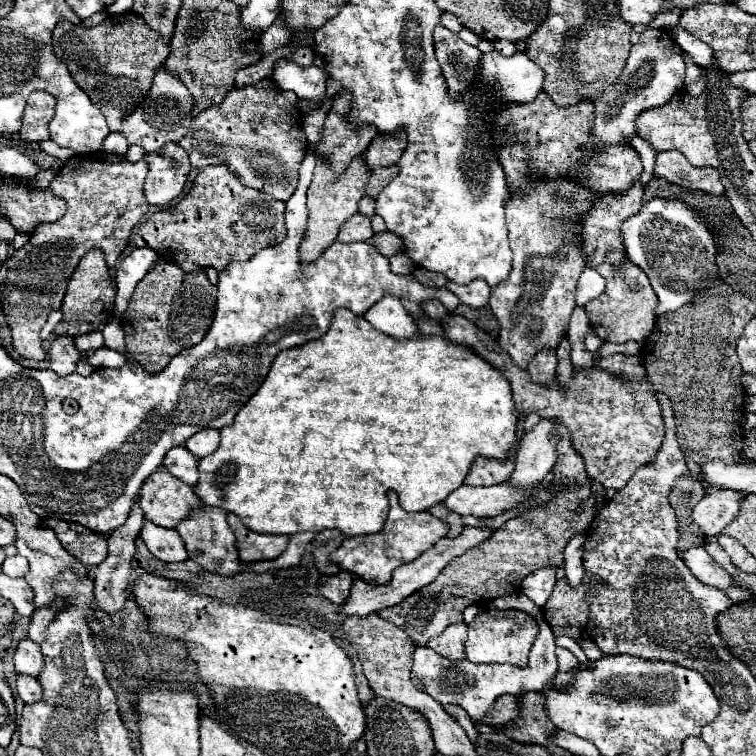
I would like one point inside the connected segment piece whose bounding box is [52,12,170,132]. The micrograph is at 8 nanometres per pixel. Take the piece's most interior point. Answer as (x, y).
(114, 63)

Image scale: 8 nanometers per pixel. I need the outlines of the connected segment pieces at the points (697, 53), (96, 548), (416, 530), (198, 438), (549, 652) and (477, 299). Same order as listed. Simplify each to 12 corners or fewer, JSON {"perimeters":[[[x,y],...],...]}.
{"perimeters":[[[680,26],[672,30],[674,40],[690,54],[698,66],[716,74],[712,48],[684,32]],[[46,518],[84,566],[108,556],[106,538],[76,522]],[[388,493],[382,532],[346,538],[330,556],[356,578],[388,582],[448,532]],[[216,428],[200,430],[184,444],[196,458],[212,454],[220,444]],[[524,594],[488,607],[532,614],[540,632],[528,666],[450,662],[414,650],[412,680],[472,720],[502,694],[552,688],[552,628]],[[484,280],[458,286],[448,282],[462,304],[482,308],[488,304],[490,286]]]}

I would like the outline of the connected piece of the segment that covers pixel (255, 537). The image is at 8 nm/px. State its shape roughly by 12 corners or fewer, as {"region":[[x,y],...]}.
{"region":[[228,516],[242,562],[274,560],[288,536],[256,534]]}

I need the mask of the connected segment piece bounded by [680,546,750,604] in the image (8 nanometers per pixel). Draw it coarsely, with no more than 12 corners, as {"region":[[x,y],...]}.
{"region":[[702,546],[680,556],[702,584],[726,590],[732,604],[750,598]]}

